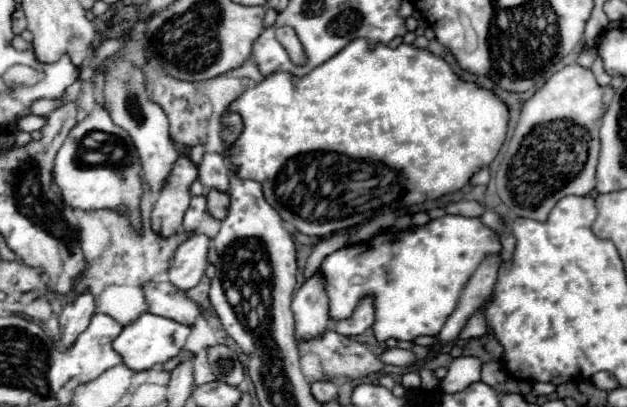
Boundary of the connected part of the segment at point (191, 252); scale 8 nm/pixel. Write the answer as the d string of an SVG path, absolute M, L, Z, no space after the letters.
M193 234L177 248L175 260L169 272L169 280L179 290L189 290L197 286L199 280L203 278L205 268L209 266L209 260L207 260L209 244L211 244L211 238L207 238L205 234Z

